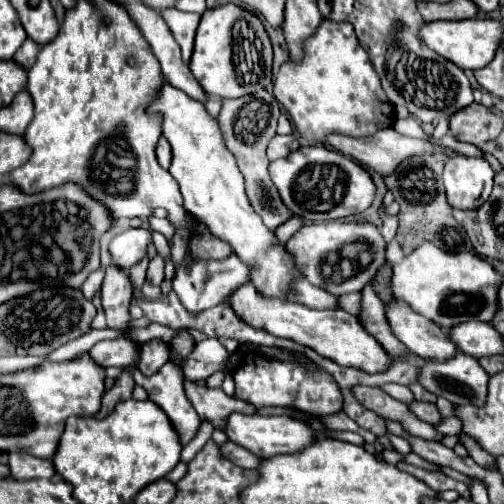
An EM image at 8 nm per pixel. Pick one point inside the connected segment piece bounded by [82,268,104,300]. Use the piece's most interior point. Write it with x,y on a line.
94,281

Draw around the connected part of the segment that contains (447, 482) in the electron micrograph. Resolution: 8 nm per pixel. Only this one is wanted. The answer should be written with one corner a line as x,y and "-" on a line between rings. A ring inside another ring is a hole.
398,462
396,464
400,470
404,470
404,472
408,472
408,474
412,474
412,476
416,476
418,480
422,480
422,482
426,482
430,488
434,488
436,492
444,492
444,490
450,490
450,488
454,488
456,492
460,492
460,496
464,496
464,498
470,498
470,490
468,490
468,486
466,484
462,484
462,482
458,482
458,480
454,480
454,478
448,478
446,474
442,474
442,472
428,472
428,470
422,470
422,468
418,468
418,466
412,466
412,464
408,464
408,462

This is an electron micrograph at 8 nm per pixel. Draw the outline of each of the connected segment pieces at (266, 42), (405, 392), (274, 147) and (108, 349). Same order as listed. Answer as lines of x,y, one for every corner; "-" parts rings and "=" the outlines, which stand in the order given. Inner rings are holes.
228,2
202,14
190,70
210,96
240,98
272,84
272,42
264,22
244,6
=
385,384
382,386
382,390
392,396
394,399
397,399
406,404
414,400
414,396
408,387
399,386
399,384
=
276,134
272,140
270,140
270,144
268,144
268,160
278,160
278,158
284,158
284,156
288,156
290,152
294,152
294,150
298,150
300,148
300,144
298,144
298,140
296,140
296,136
294,134
288,134
288,136
280,136
280,134
=
116,338
116,340
102,340
88,352
92,360
96,360
102,366
138,366
140,362
140,344
128,338

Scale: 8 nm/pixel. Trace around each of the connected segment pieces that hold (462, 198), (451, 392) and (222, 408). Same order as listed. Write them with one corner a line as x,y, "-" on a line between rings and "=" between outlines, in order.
458,156
456,160
448,160
442,173
442,181
446,188
448,204
458,210
476,210
484,200
488,200
490,190
492,190
492,178
494,170
484,158
468,158
468,156
=
462,352
448,362
426,362
420,374
420,382
426,390
434,392
436,396
444,396
458,406
484,406
488,400
488,380
490,376
488,372
484,372
478,360
472,356
464,356
=
186,382
186,396
192,402
194,410
198,412
200,420
208,420
214,428
224,430
228,424
228,416
232,412
242,414
256,414
256,408
248,402
238,402
236,398
230,398
222,392
222,388
206,388
198,386
194,382

